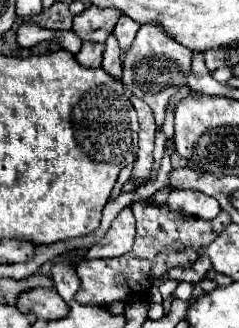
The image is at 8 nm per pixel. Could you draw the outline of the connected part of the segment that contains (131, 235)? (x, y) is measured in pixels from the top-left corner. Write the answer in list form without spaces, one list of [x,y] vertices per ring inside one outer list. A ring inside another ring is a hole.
[[[127,206],[117,214],[117,218],[113,220],[107,234],[95,246],[89,248],[85,258],[93,260],[93,258],[123,256],[125,252],[131,250],[133,240],[135,240],[135,218],[133,218],[131,208]]]

